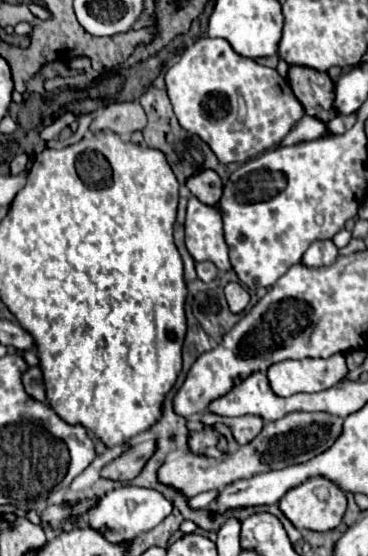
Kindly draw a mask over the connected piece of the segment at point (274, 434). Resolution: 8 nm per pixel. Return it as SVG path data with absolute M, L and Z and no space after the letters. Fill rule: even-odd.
M289 413L279 421L265 423L263 431L247 445L239 447L235 453L225 455L191 455L191 453L171 453L165 463L157 471L159 483L181 491L185 497L195 497L203 491L221 491L225 485L235 483L239 479L249 479L255 473L267 473L275 469L285 469L297 463L307 463L317 457L321 451L327 451L341 435L343 417L329 413ZM305 433L305 443L303 443Z

